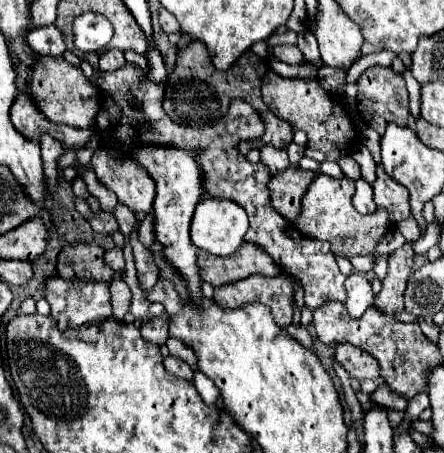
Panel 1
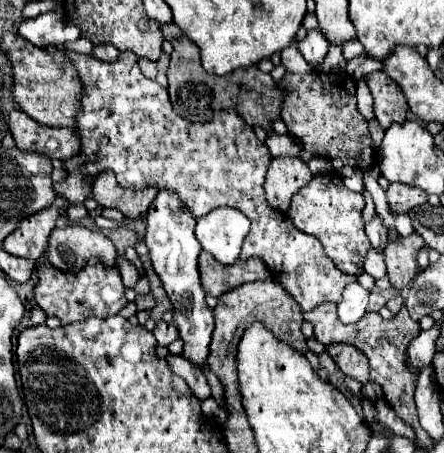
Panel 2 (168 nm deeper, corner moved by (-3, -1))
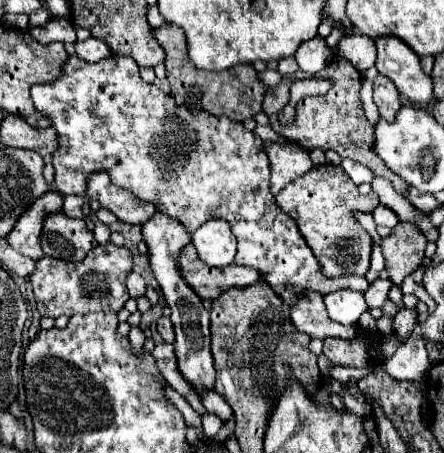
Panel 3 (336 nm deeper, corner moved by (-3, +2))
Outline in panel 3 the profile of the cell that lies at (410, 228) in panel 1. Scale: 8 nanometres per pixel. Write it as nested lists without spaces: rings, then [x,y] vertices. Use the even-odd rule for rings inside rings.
[[[379,204],[379,206],[373,210],[373,220],[375,220],[375,224],[387,226],[387,228],[395,228],[395,224],[399,222],[397,216],[395,216],[395,212],[389,210],[389,208],[383,206],[383,204]]]

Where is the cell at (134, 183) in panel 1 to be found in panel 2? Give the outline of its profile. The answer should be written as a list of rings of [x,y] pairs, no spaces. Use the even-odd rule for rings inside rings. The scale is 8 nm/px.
[[[109,169],[101,171],[93,181],[93,199],[101,207],[115,207],[125,217],[131,219],[145,217],[155,195],[157,195],[157,187],[139,189],[139,191],[123,189]]]

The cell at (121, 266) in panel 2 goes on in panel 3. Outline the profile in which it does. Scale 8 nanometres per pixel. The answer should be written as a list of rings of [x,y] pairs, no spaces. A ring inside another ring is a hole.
[[[131,272],[127,276],[127,290],[129,290],[131,298],[145,296],[145,280],[143,280],[143,276],[139,276],[137,272]]]

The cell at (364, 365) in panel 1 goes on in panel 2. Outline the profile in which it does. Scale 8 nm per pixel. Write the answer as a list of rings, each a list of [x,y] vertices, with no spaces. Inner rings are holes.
[[[335,343],[335,345],[327,347],[327,353],[331,355],[331,359],[337,363],[337,367],[345,375],[349,375],[361,383],[369,381],[367,357],[363,357],[363,353],[359,349],[355,349],[353,345],[347,345],[347,343]]]

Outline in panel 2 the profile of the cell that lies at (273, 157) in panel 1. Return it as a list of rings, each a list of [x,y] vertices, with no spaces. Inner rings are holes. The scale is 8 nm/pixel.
[[[273,133],[271,137],[267,137],[265,145],[269,147],[273,157],[295,157],[301,151],[299,141],[295,141],[295,137],[291,137],[291,135]]]

